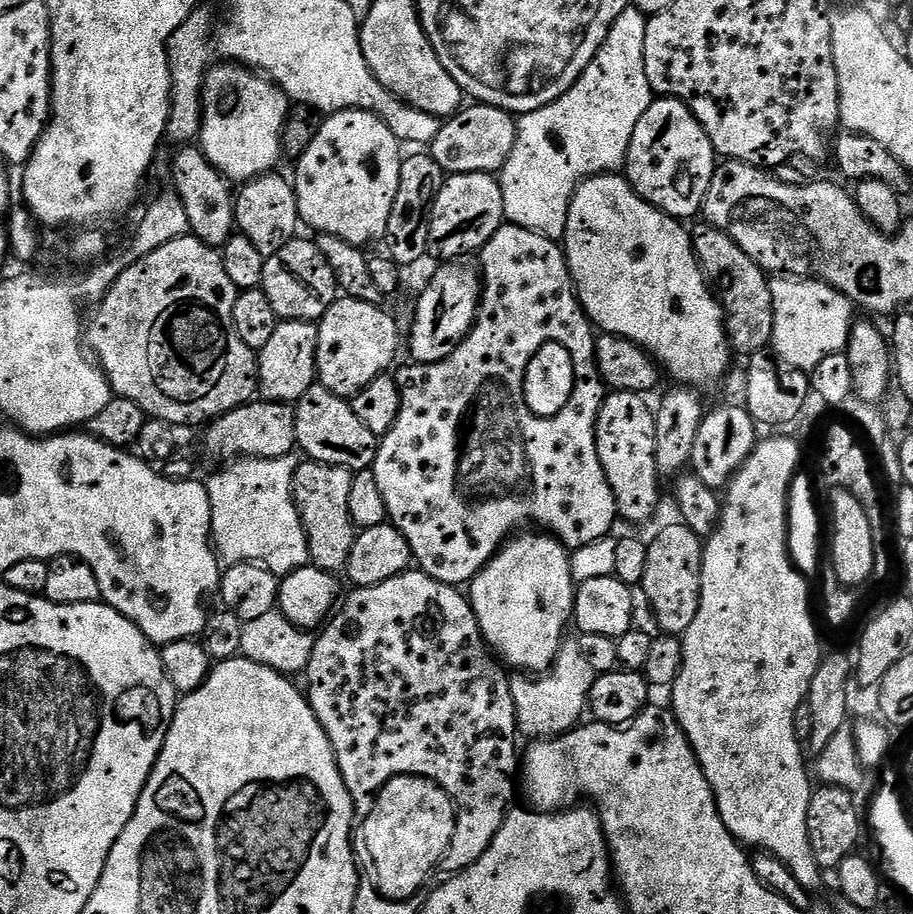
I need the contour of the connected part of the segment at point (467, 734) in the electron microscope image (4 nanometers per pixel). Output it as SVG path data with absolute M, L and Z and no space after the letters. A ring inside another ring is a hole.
M419 570L403 572L378 586L356 588L349 594L348 601L344 605L341 603L335 615L323 625L324 633L315 637L316 645L306 669L308 703L311 704L318 722L330 738L338 770L342 774L342 782L346 782L346 790L352 799L353 809L372 808L380 788L386 786L386 782L390 782L396 776L424 776L432 780L439 788L446 790L446 794L456 806L456 829L450 849L450 861L452 860L453 869L456 870L463 870L478 858L482 858L482 854L488 849L498 830L502 830L504 817L512 811L514 807L512 799L515 798L516 792L518 796L518 752L516 756L518 731L514 699L511 697L509 684L510 676L498 663L497 657L490 654L484 635L480 632L478 618L472 609L471 599L460 592L463 591L459 587L438 582Z

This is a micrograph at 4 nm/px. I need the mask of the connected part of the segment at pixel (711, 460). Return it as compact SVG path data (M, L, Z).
M724 404L707 413L698 430L698 438L694 442L694 454L690 465L691 471L706 486L717 490L727 489L732 483L732 477L737 470L750 458L758 443L758 425L755 418L748 412L747 407L736 404Z

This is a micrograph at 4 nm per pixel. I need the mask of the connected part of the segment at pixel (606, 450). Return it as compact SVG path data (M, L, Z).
M609 391L596 419L596 445L602 470L616 498L616 511L632 524L644 524L660 504L660 483L656 457L656 414L638 392Z

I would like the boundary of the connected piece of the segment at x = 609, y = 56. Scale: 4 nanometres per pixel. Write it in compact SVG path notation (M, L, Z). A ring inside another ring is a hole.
M629 6L626 10L622 10L622 14L618 14L618 18L610 26L610 34L606 34L606 42L602 42L602 46L598 50L594 62L590 62L590 66L586 66L582 78L578 78L578 82L574 82L574 86L570 86L570 90L566 94L562 94L558 97L554 102L550 102L546 106L542 106L533 112L523 113L523 115L517 119L514 154L510 154L510 162L506 162L506 166L498 174L500 189L502 190L502 202L504 203L504 219L507 223L516 224L519 228L537 232L557 242L563 241L566 222L568 221L568 211L570 210L570 202L574 198L576 187L584 180L589 180L592 176L619 173L621 169L627 165L630 138L634 138L634 126L638 126L639 120L642 119L642 114L646 114L646 110L651 106L654 99L654 93L650 82L646 82L646 62L644 61L644 55L646 54L647 25L648 16L641 12L639 8Z

